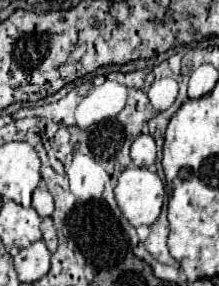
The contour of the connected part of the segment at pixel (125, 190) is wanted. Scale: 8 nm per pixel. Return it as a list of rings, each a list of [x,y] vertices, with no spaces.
[[[126,167],[116,185],[116,201],[122,215],[134,225],[152,225],[164,203],[162,179],[140,167]]]

